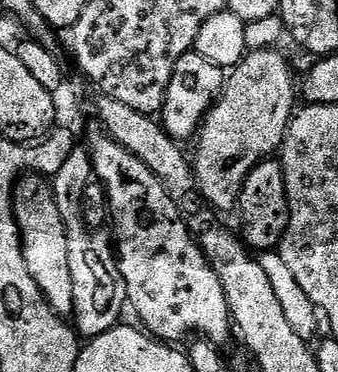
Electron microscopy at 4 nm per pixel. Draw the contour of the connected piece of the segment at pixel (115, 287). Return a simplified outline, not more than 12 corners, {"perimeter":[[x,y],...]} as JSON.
{"perimeter":[[92,153],[51,177],[81,337],[109,332],[128,304],[114,244],[84,221]]}

